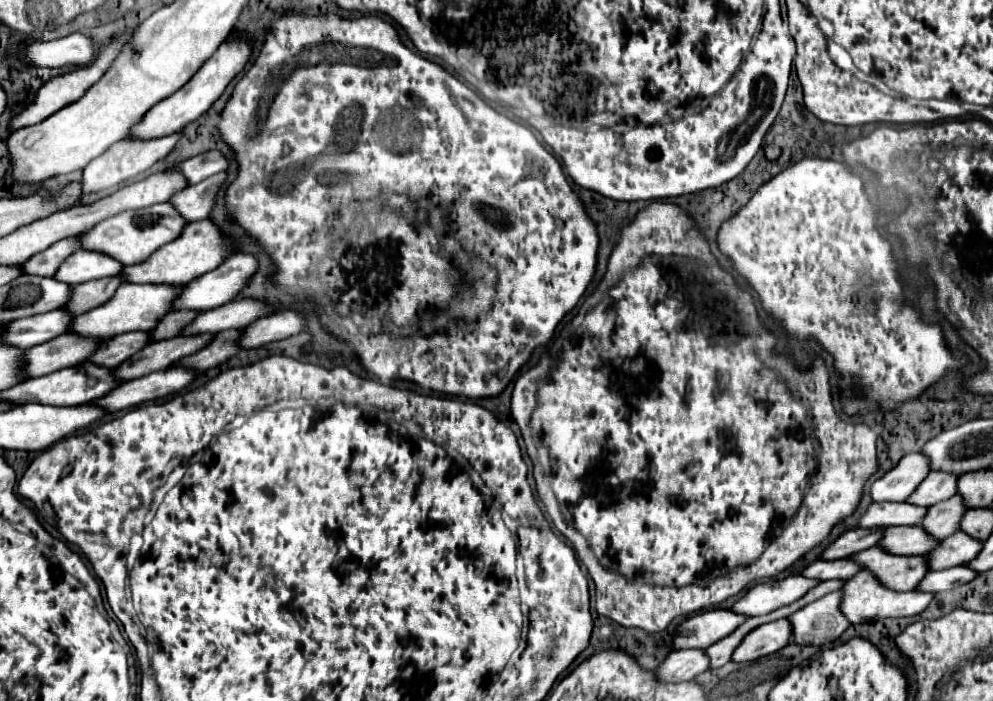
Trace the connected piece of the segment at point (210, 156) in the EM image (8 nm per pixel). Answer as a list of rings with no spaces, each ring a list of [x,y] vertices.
[[[207,151],[203,155],[197,155],[193,159],[187,159],[179,165],[175,165],[173,169],[179,171],[187,179],[187,185],[195,185],[215,173],[225,171],[227,167],[229,167],[229,163],[219,151]]]

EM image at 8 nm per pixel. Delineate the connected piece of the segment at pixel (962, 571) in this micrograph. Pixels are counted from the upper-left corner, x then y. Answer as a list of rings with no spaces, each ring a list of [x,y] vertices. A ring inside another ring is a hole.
[[[949,567],[943,571],[929,571],[925,579],[917,585],[919,591],[939,593],[939,591],[951,591],[955,585],[969,583],[975,577],[975,571],[967,571],[967,567]]]

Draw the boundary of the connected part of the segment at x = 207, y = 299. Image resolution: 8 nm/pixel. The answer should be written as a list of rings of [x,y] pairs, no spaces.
[[[245,253],[229,255],[217,269],[213,269],[209,273],[203,273],[197,279],[183,285],[179,289],[179,295],[171,303],[171,307],[173,307],[173,311],[181,311],[181,309],[209,311],[209,309],[215,309],[215,307],[219,307],[223,303],[229,303],[229,301],[233,301],[237,297],[237,293],[243,289],[245,281],[255,273],[255,269],[257,269],[257,261],[255,261],[253,255],[245,255]]]

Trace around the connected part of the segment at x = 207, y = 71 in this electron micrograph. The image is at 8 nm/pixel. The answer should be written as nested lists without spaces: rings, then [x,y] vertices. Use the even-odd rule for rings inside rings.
[[[237,41],[221,43],[219,49],[215,51],[215,55],[199,69],[197,75],[193,75],[193,79],[189,79],[189,83],[183,89],[179,89],[173,95],[165,97],[163,101],[155,103],[155,107],[151,107],[151,111],[147,111],[141,117],[141,121],[131,127],[129,139],[149,141],[149,139],[159,139],[159,137],[173,135],[173,133],[181,131],[187,123],[195,121],[199,115],[203,115],[213,105],[213,101],[225,91],[229,81],[245,67],[249,55],[251,55],[251,47],[249,45],[241,45]]]

